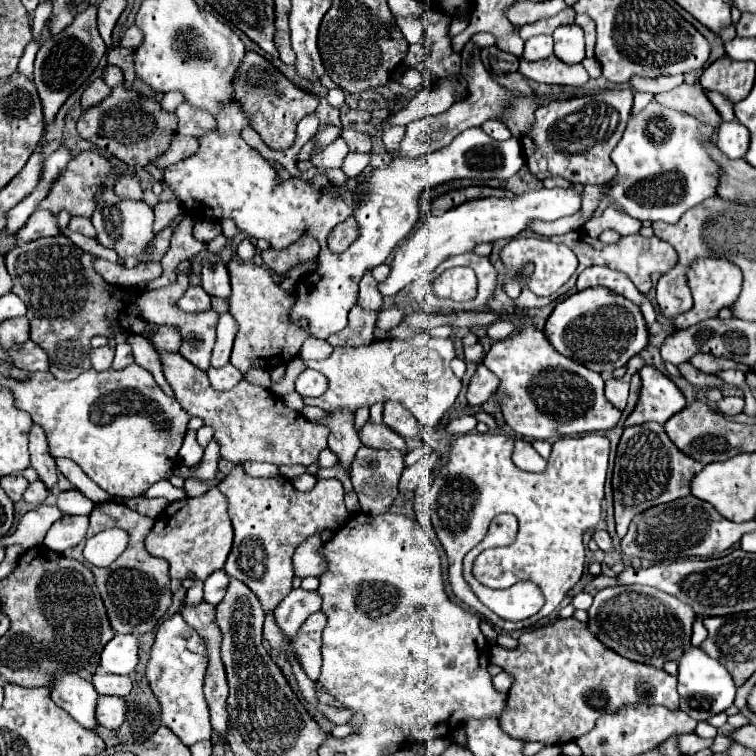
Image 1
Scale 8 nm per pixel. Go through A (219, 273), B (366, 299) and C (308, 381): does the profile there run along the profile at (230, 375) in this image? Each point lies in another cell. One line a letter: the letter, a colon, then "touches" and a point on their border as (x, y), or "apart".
A: apart
B: apart
C: apart

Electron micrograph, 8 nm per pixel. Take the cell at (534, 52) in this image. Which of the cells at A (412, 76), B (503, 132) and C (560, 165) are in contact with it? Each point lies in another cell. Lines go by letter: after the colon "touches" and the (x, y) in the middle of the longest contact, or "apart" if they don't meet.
A: apart
B: apart
C: apart

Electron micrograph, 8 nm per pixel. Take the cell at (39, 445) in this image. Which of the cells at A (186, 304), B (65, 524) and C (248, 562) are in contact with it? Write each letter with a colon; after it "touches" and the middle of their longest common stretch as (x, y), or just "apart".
A: apart
B: apart
C: apart

